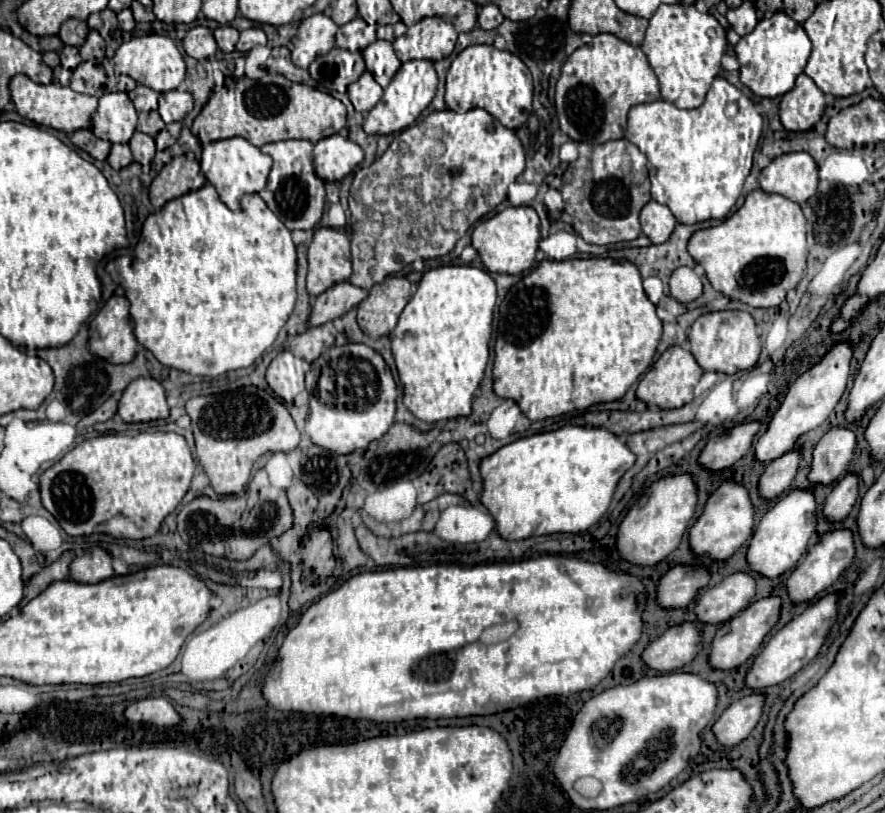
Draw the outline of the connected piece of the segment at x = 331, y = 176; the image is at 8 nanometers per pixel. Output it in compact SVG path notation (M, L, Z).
M339 134L319 140L313 150L315 174L325 182L341 182L361 162L363 150Z

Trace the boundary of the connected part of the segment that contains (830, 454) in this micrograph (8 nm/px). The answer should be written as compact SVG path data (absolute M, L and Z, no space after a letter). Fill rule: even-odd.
M831 428L815 446L809 470L811 484L831 484L839 480L851 460L855 434L849 428Z

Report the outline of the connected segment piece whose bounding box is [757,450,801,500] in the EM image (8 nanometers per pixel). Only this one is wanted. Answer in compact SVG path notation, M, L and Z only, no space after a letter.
M791 450L783 454L781 458L767 464L765 472L759 478L759 486L757 486L757 492L763 500L775 500L789 488L791 480L797 474L799 458L801 454L797 450Z

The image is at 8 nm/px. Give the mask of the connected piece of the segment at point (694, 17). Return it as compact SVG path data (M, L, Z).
M663 4L649 20L641 48L659 78L661 98L677 108L697 108L721 70L727 38L719 22L711 14L699 12L693 4Z

